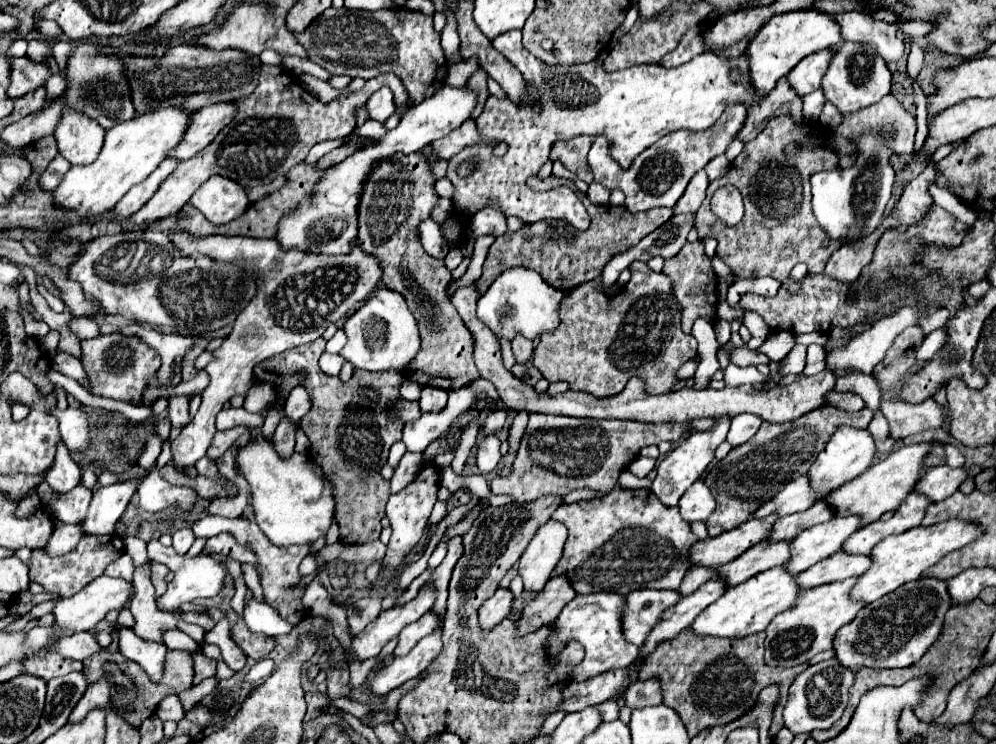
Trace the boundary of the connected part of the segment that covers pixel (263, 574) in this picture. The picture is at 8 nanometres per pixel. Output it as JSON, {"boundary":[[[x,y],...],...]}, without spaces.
{"boundary":[[[206,516],[198,522],[192,524],[192,530],[196,536],[202,538],[212,538],[220,532],[228,532],[232,534],[232,538],[236,538],[236,542],[240,546],[250,548],[256,554],[256,562],[258,562],[258,576],[260,576],[260,584],[264,588],[264,602],[270,604],[286,622],[290,622],[292,626],[298,626],[304,618],[306,618],[306,610],[302,606],[302,596],[304,596],[304,588],[302,586],[302,576],[300,576],[300,562],[308,556],[310,546],[308,544],[300,544],[300,546],[288,546],[288,548],[278,548],[274,544],[270,544],[270,540],[262,534],[262,530],[256,526],[254,520],[244,520],[244,518],[218,518],[218,516]]]}

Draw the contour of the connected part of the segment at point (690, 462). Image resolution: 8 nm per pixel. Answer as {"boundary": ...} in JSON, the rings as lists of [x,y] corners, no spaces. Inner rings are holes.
{"boundary":[[[720,416],[720,418],[716,418],[716,426],[712,426],[712,430],[702,430],[702,432],[690,434],[688,438],[684,438],[684,442],[680,442],[666,454],[666,458],[658,466],[658,476],[652,482],[652,492],[660,498],[660,502],[664,506],[676,506],[680,496],[686,492],[686,488],[692,486],[692,482],[696,482],[702,476],[702,472],[714,458],[716,446],[726,440],[728,426],[730,426],[730,418]]]}

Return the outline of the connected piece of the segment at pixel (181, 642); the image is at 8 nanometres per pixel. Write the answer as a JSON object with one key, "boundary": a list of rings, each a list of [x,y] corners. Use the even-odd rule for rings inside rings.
{"boundary":[[[176,628],[166,630],[166,632],[162,634],[162,638],[164,638],[164,646],[168,646],[168,650],[172,650],[172,648],[182,648],[182,650],[186,650],[186,652],[190,652],[190,654],[194,654],[194,650],[200,650],[198,644],[196,644],[188,634],[184,634],[184,632],[176,630]]]}

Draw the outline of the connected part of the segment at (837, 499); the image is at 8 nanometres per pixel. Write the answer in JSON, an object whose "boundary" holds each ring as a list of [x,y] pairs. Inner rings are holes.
{"boundary":[[[928,442],[902,446],[900,450],[890,452],[878,464],[872,464],[864,474],[856,476],[852,482],[846,482],[844,486],[832,490],[824,500],[828,502],[828,506],[834,506],[832,510],[836,510],[836,516],[856,514],[860,518],[860,526],[876,522],[884,512],[896,510],[902,504],[902,500],[912,492],[914,484],[924,474],[924,458],[928,452],[930,452]]]}

